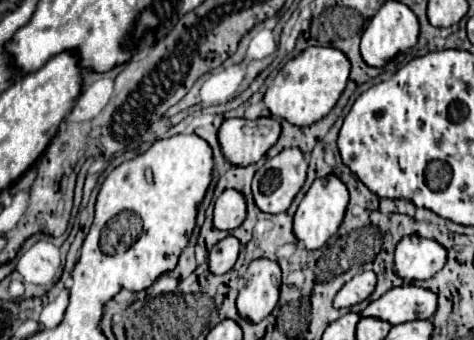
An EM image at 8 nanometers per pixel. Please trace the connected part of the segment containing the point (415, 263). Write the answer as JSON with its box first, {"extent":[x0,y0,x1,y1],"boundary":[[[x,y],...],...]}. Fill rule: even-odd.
{"extent":[394,236,446,280],"boundary":[[[404,236],[394,252],[394,270],[402,280],[428,280],[446,264],[446,250],[420,236]]]}

